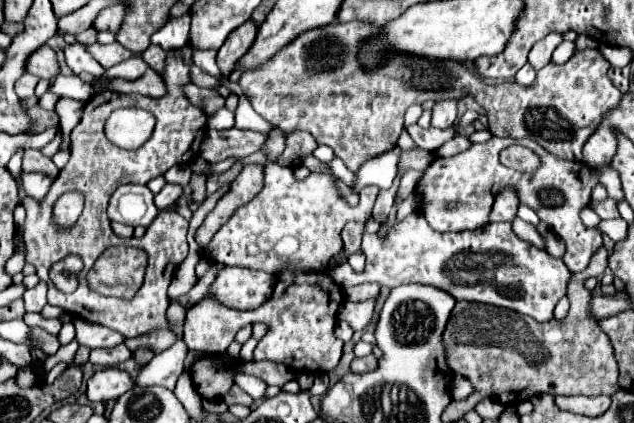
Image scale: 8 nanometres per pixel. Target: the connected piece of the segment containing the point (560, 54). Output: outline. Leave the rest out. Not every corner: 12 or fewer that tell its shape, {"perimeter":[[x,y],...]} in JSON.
{"perimeter":[[562,41],[553,52],[551,61],[563,64],[575,52],[573,41]]}

